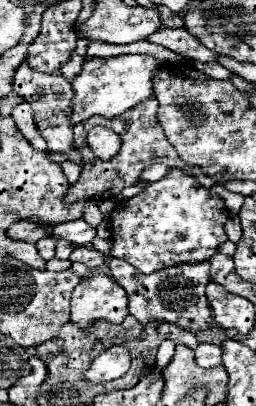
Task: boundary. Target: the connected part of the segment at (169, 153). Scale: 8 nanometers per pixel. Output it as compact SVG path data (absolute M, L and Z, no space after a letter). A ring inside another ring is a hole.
M148 98L148 102L144 104L138 104L136 108L130 108L128 112L116 116L116 118L104 118L104 116L90 116L88 120L80 122L74 126L74 144L76 148L82 148L84 152L84 168L82 168L82 174L80 174L80 180L68 190L68 200L82 200L82 198L94 198L94 200L106 200L106 198L114 198L122 192L122 188L134 184L138 180L138 176L142 174L144 168L156 164L156 162L162 162L162 164L168 164L170 168L180 168L182 172L190 174L190 176L196 176L198 182L202 182L204 188L210 188L214 186L212 178L204 176L204 172L200 172L198 168L190 168L188 164L184 164L180 160L180 156L176 154L176 150L172 148L172 144L168 144L168 138L164 136L164 130L156 118L156 110L158 110L158 100L156 98ZM96 124L102 124L102 126L108 126L112 128L114 132L118 132L122 136L122 150L118 152L118 156L114 156L112 160L104 162L104 160L98 160L88 144L86 144L86 134L92 126Z

